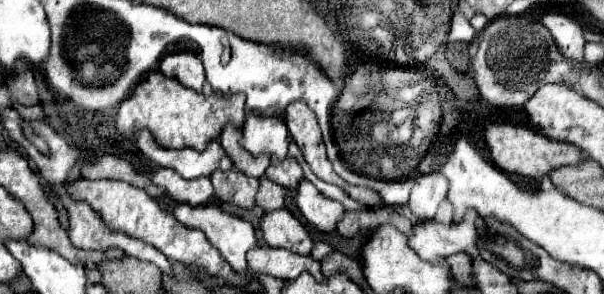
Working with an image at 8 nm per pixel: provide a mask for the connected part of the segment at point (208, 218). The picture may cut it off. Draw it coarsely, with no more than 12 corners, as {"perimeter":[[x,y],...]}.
{"perimeter":[[178,205],[176,219],[200,229],[236,273],[260,245],[254,227],[216,205]]}

